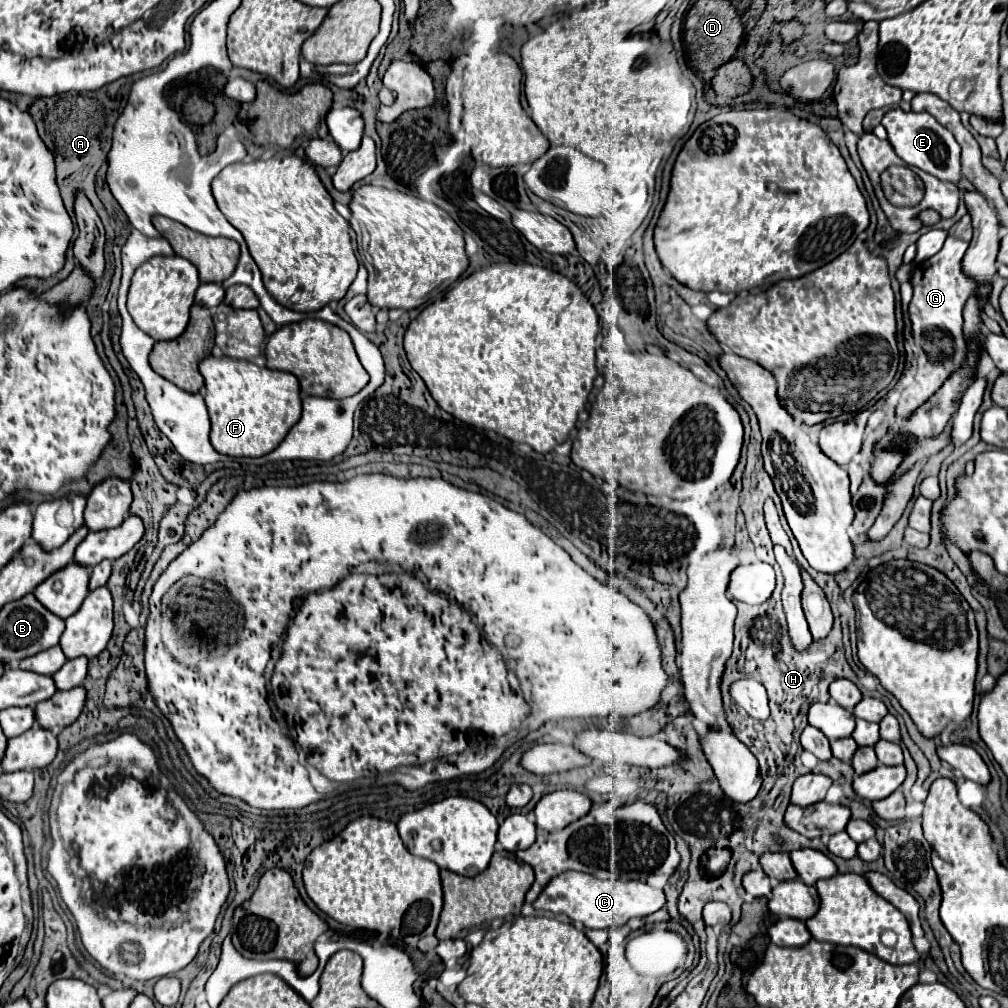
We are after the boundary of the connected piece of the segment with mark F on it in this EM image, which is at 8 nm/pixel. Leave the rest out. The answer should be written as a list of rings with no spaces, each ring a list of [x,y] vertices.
[[[206,357],[200,363],[200,373],[206,381],[206,407],[212,423],[210,431],[210,443],[212,447],[230,457],[262,457],[270,451],[274,451],[280,441],[286,437],[290,427],[300,419],[302,405],[300,405],[300,385],[298,379],[284,371],[270,371],[266,367],[258,367],[248,361],[236,361],[232,357]]]

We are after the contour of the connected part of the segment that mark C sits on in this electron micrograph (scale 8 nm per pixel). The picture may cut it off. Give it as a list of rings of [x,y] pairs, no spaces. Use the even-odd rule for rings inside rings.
[[[566,871],[556,875],[538,899],[532,903],[534,909],[550,913],[566,913],[572,921],[580,921],[586,929],[612,929],[622,927],[632,917],[646,917],[664,907],[664,891],[650,887],[642,881],[612,881],[598,879],[580,871]]]

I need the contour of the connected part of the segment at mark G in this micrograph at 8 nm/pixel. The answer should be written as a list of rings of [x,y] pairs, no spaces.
[[[946,239],[944,247],[934,257],[930,257],[930,263],[918,265],[910,277],[914,297],[908,313],[912,323],[912,337],[920,349],[920,355],[918,373],[914,381],[902,391],[900,403],[896,405],[896,417],[900,419],[912,417],[912,413],[924,405],[936,393],[936,389],[940,389],[940,385],[944,385],[944,381],[964,363],[968,345],[962,333],[962,307],[976,286],[962,271],[962,257],[968,247],[969,243],[962,239]]]

